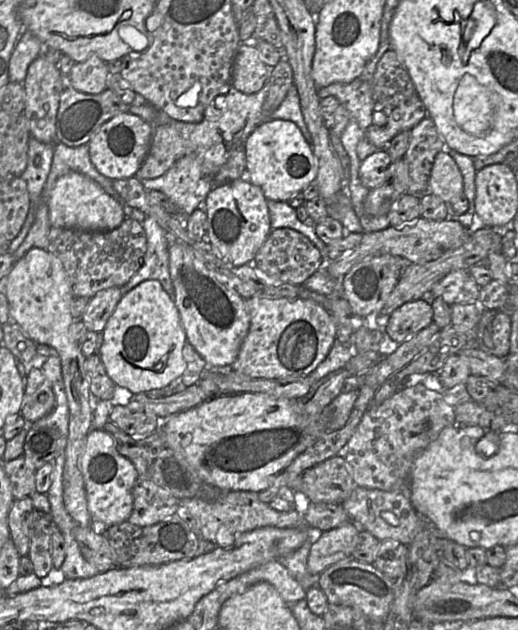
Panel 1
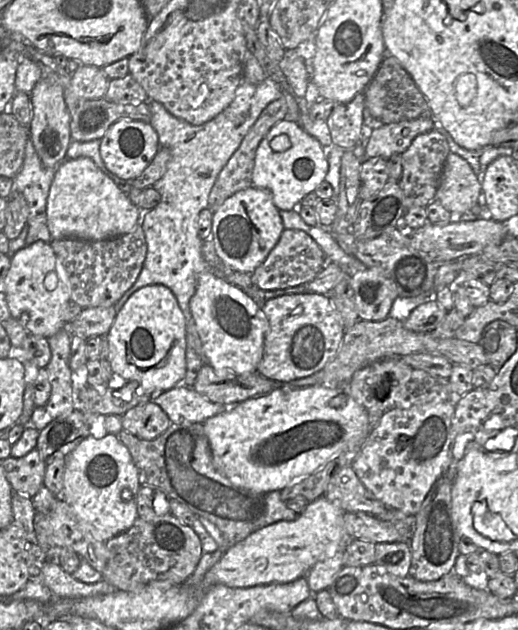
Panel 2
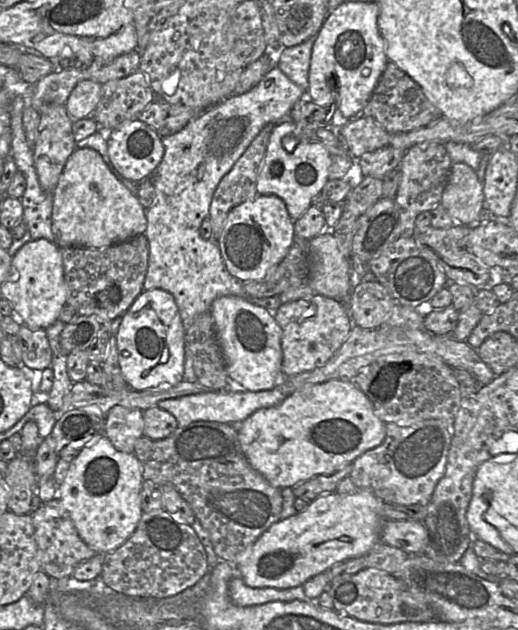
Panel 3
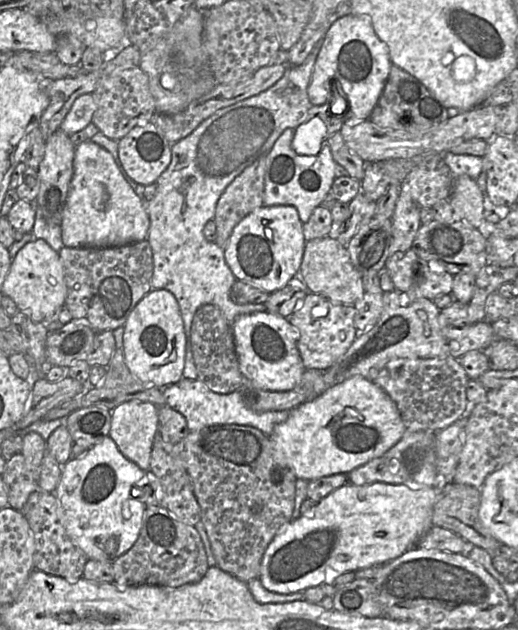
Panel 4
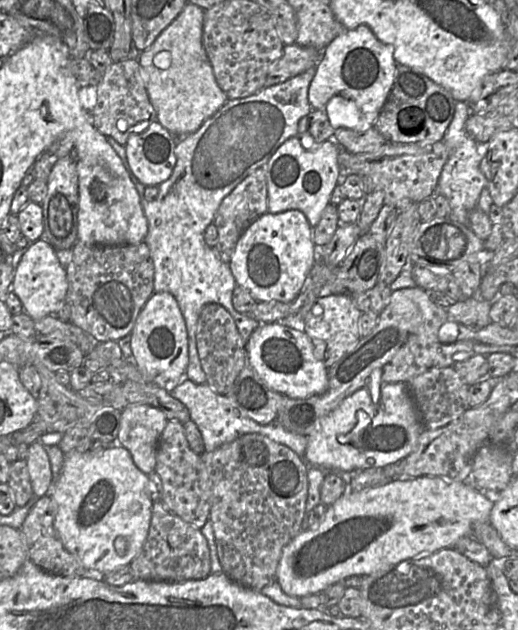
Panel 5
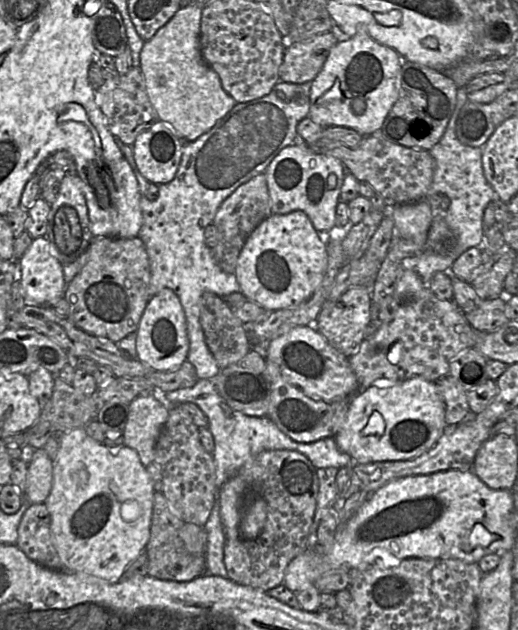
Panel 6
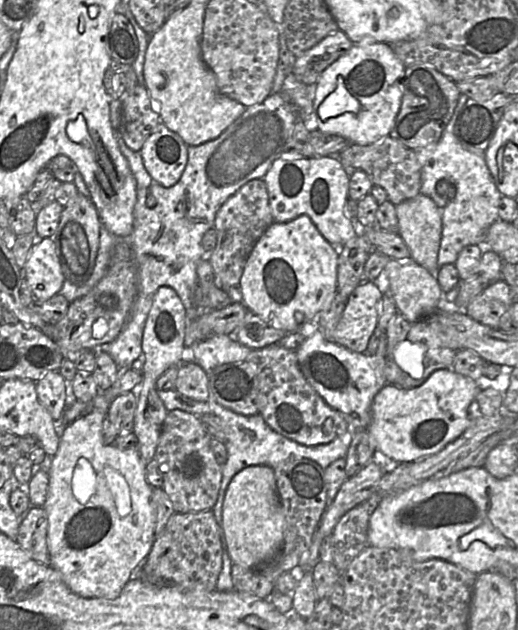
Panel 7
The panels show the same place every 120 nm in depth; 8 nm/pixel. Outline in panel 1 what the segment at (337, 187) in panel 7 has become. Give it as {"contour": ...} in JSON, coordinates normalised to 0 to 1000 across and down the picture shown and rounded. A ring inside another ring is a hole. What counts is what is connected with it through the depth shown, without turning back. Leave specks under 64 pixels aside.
{"contour":[[[512,190],[479,216],[471,235],[477,284],[506,302],[515,317],[554,321],[568,306],[602,292],[612,279],[614,260],[602,233],[564,192]]]}

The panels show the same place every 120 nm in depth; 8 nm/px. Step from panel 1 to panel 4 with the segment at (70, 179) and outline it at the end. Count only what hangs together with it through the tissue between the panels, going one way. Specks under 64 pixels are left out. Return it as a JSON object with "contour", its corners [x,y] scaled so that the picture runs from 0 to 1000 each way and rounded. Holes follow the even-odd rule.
{"contour":[[[174,222],[153,229],[116,357],[124,392],[210,394],[255,387],[284,378],[288,359],[278,325],[236,279],[218,248]]]}

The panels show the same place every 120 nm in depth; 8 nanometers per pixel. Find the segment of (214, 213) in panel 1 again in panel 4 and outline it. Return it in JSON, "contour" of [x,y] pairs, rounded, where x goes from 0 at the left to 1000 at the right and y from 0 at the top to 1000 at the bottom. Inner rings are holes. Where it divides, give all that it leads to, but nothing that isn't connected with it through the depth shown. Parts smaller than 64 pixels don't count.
{"contour":[[[562,325],[504,327],[450,363],[432,395],[438,421],[454,441],[517,465],[548,457],[575,437],[591,381],[573,332]]]}

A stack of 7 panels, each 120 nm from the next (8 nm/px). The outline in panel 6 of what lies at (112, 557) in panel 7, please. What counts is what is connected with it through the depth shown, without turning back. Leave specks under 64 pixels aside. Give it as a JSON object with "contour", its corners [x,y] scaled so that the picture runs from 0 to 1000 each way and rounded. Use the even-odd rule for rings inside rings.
{"contour":[[[164,678],[116,689],[114,713],[102,730],[102,765],[87,795],[98,829],[102,863],[124,906],[176,913],[226,925],[243,902],[278,878],[290,852],[297,776],[282,741],[257,713],[208,711],[168,690]]]}

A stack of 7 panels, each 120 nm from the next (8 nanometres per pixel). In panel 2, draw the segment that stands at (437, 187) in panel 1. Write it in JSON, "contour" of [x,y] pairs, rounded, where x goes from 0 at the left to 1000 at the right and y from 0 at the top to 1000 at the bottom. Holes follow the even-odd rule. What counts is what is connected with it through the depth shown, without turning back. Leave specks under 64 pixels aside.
{"contour":[[[867,243],[855,267],[842,317],[867,337],[902,338],[923,325],[929,290],[902,256]]]}

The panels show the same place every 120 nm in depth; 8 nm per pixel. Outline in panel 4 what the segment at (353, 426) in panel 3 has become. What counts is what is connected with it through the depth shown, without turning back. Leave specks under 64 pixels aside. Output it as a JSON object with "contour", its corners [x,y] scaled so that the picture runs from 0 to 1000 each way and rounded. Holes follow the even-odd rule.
{"contour":[[[681,597],[562,651],[554,667],[531,676],[519,695],[546,721],[571,759],[600,763],[645,752],[672,752],[681,744],[737,724],[782,686],[784,678],[770,651],[753,629],[720,605],[699,597]]]}

